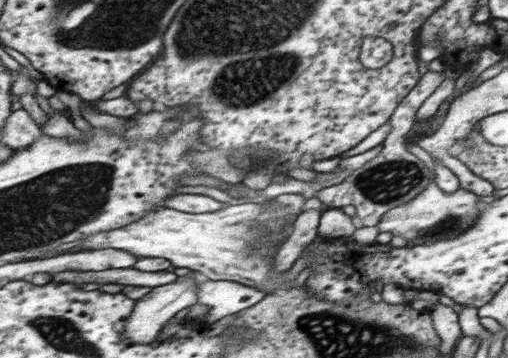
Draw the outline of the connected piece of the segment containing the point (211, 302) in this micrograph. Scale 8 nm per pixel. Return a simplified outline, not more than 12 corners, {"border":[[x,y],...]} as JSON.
{"border":[[204,280],[197,303],[210,325],[255,305],[264,293],[231,281]]}

